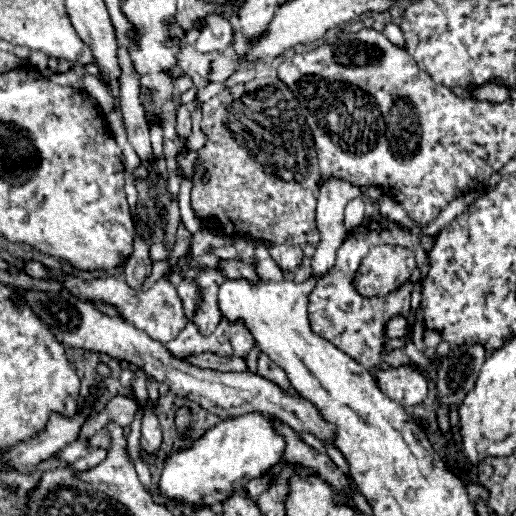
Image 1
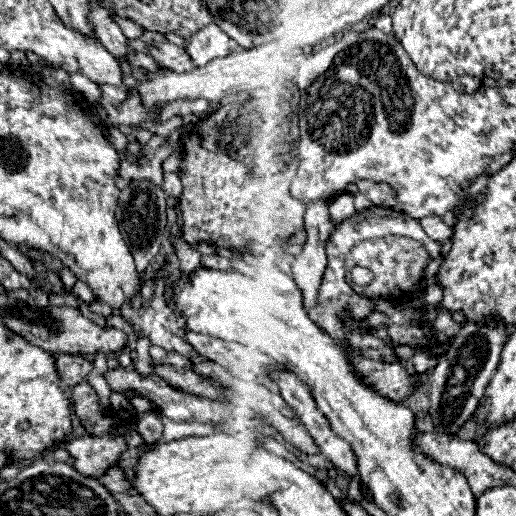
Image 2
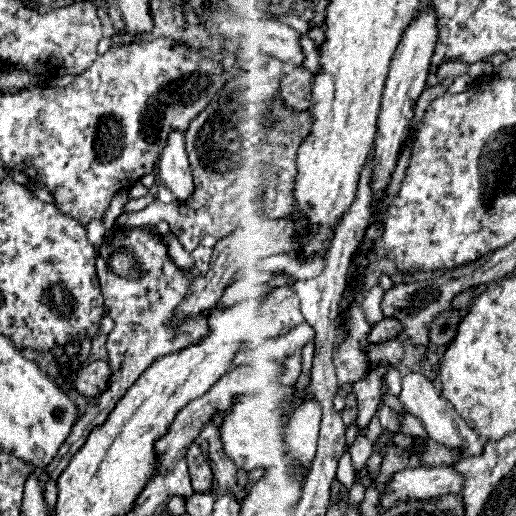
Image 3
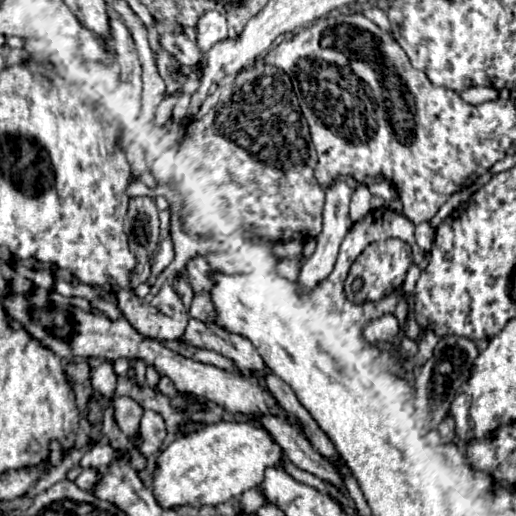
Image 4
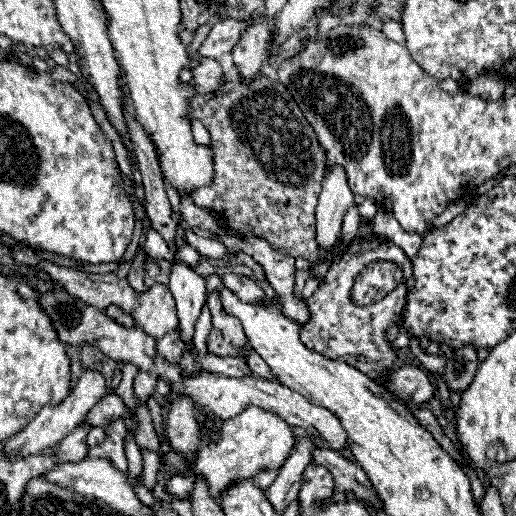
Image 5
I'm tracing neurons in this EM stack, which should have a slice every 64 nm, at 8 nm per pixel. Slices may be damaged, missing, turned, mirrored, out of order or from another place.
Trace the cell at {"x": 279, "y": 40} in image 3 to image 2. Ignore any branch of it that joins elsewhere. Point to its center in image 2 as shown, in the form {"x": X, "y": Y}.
{"x": 212, "y": 42}

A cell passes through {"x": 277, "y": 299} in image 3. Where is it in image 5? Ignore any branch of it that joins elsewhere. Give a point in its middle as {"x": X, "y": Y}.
{"x": 228, "y": 336}

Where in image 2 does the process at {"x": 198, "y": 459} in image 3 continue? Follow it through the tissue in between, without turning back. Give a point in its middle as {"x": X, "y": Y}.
{"x": 305, "y": 507}

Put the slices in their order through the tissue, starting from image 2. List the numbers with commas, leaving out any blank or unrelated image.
2, 4, 1, 5, 3

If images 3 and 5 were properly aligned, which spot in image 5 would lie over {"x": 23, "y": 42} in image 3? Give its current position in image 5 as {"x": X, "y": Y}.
{"x": 484, "y": 41}

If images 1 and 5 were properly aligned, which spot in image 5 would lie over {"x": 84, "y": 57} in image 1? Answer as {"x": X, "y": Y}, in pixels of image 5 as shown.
{"x": 69, "y": 48}

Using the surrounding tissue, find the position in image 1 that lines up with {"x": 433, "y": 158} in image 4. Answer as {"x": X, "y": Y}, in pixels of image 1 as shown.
{"x": 433, "y": 164}

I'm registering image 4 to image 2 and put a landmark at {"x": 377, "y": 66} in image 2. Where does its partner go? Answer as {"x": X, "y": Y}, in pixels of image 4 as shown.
{"x": 369, "y": 57}

